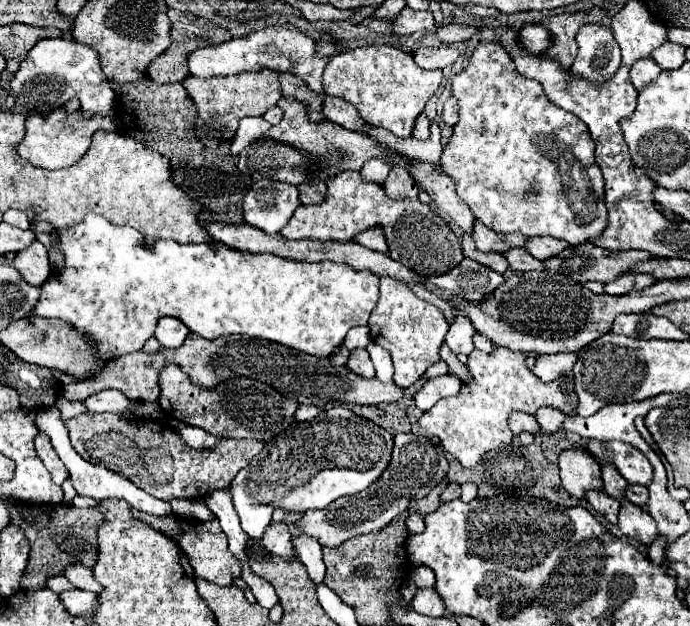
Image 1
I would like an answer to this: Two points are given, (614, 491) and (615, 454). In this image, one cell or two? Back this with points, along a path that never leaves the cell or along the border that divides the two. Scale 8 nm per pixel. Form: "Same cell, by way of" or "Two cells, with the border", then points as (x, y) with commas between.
Two cells, with the border (600, 462), (609, 462), (611, 465), (614, 465), (619, 470), (619, 473), (621, 473), (621, 475), (628, 481), (628, 484)

